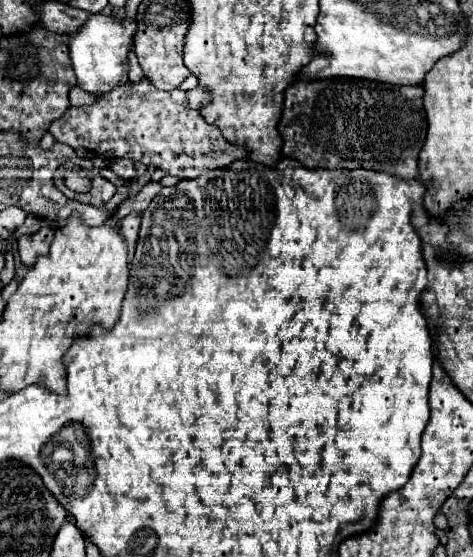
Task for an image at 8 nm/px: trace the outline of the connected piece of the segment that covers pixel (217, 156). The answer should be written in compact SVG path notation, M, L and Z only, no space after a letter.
M147 77L139 83L125 83L125 85L115 87L109 93L99 95L95 99L95 103L89 107L69 107L61 119L51 123L49 133L55 137L55 141L67 143L73 149L87 149L105 159L129 157L129 159L141 161L145 165L155 165L157 169L165 171L167 175L175 175L179 179L199 177L207 169L227 167L231 161L247 155L245 147L229 143L215 125L209 125L203 119L199 109L189 107L187 93L183 89L177 87L171 91L161 91Z

